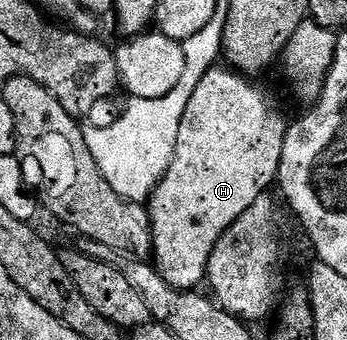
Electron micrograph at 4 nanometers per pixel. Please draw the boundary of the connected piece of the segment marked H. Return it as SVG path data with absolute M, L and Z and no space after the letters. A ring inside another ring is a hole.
M223 65L211 67L209 73L205 73L205 77L201 77L201 81L197 81L197 89L193 89L193 97L189 97L189 105L185 105L185 113L181 117L181 129L177 133L177 145L171 167L165 173L163 180L155 186L155 192L151 194L149 210L153 229L153 266L159 270L163 280L176 291L194 291L200 286L198 283L202 284L206 280L209 257L213 253L213 245L217 245L221 233L225 233L225 229L229 229L229 225L233 225L233 221L237 221L237 217L241 217L241 213L245 213L245 209L249 209L249 205L253 205L253 201L257 201L257 197L268 194L279 178L281 153L285 145L289 123L288 120L283 120L283 115L275 108L274 101L267 99L266 93L251 83L254 82L248 76L241 75L238 70L228 69Z

